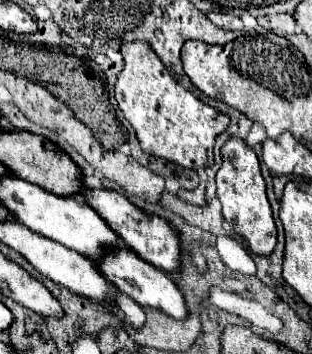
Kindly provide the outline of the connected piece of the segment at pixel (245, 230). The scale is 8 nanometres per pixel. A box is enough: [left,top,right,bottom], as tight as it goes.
[216,138,276,256]

